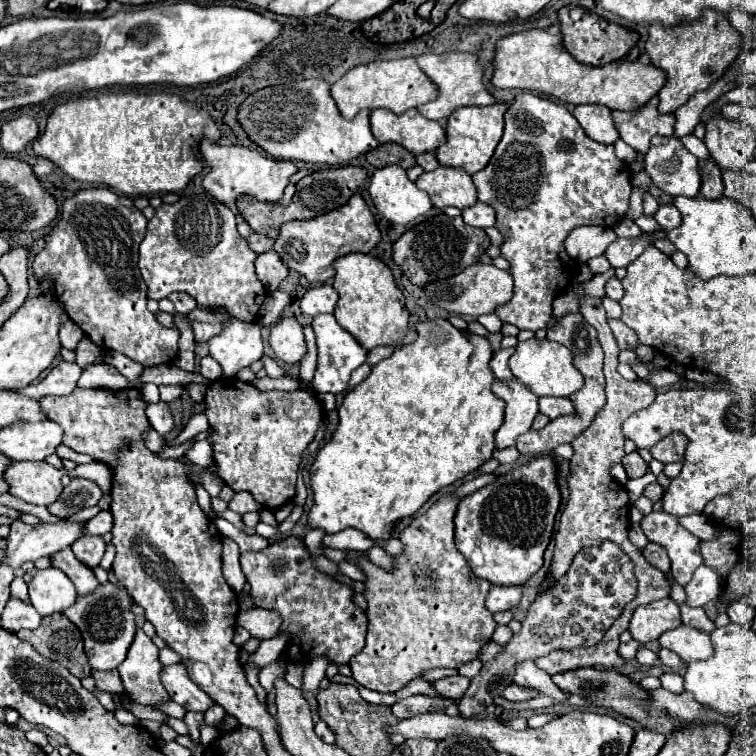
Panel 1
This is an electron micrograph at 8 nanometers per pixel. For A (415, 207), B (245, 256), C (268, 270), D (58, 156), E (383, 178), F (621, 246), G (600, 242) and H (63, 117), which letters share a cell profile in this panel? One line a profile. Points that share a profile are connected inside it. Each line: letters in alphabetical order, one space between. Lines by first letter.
A E
B
C
D H
F
G

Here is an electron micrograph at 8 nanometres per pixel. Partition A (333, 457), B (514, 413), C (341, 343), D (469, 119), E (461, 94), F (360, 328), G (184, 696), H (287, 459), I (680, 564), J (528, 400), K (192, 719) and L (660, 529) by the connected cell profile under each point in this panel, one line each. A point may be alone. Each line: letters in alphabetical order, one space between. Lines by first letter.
A
B J
C
D
E
F
G
H
I L
K

